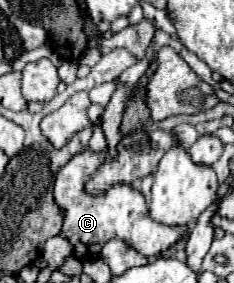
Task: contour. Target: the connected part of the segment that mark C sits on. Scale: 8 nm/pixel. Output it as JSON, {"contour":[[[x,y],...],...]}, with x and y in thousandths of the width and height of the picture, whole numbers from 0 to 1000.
{"contour":[[[368,527],[359,541],[316,548],[248,604],[239,640],[231,640],[231,710],[248,731],[265,731],[282,746],[274,802],[265,802],[256,830],[299,845],[299,859],[316,866],[325,908],[350,908],[350,922],[419,915],[444,859],[462,859],[470,845],[521,845],[538,859],[564,859],[564,873],[581,873],[581,887],[598,887],[607,901],[667,908],[692,887],[726,880],[744,859],[761,859],[795,823],[812,823],[795,795],[718,802],[718,795],[667,788],[632,760],[624,696],[547,654],[479,661],[444,689],[419,689],[419,696],[359,682],[359,647],[385,633],[393,604],[410,604],[410,590],[427,590],[444,555],[453,555],[453,541],[393,541]]]}

